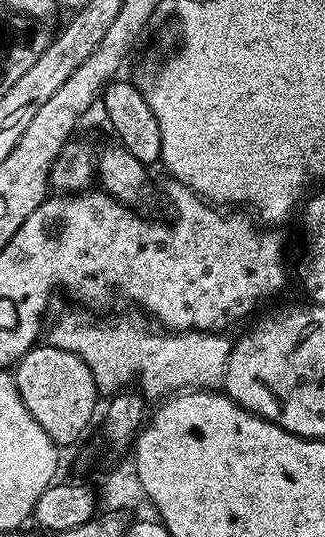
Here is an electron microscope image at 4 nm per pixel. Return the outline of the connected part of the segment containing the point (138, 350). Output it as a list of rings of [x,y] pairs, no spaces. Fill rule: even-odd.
[[[80,309],[69,310],[66,314],[61,314],[53,322],[53,327],[48,327],[47,330],[47,342],[48,345],[54,346],[55,348],[63,348],[67,352],[71,352],[75,356],[82,358],[84,362],[89,363],[91,372],[93,373],[93,379],[97,385],[98,391],[102,395],[112,396],[118,392],[124,391],[132,382],[138,382],[141,387],[139,387],[140,393],[144,395],[146,399],[152,400],[152,398],[157,398],[156,400],[164,399],[166,396],[172,396],[178,392],[184,392],[187,390],[211,390],[216,391],[218,388],[224,387],[225,385],[225,365],[229,359],[229,347],[231,345],[230,339],[225,339],[226,335],[221,332],[206,332],[203,330],[187,330],[184,332],[160,332],[161,334],[156,334],[153,330],[148,330],[145,327],[146,319],[144,317],[136,318],[133,314],[125,314],[122,318],[113,318],[110,322],[88,322],[83,315],[80,314],[82,311]]]

